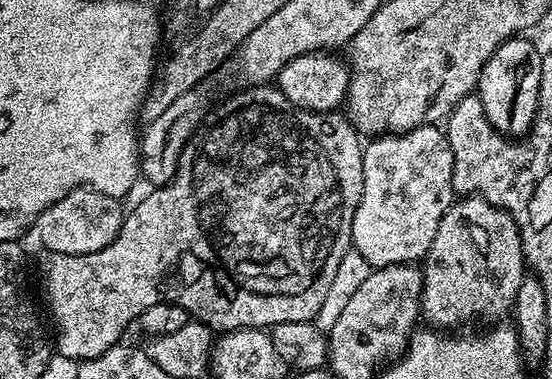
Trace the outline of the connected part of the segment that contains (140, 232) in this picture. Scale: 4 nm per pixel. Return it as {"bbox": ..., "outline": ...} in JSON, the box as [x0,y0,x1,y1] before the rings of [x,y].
{"bbox":[41,85,363,361],"outline":[[[262,85],[259,87],[245,87],[234,93],[230,99],[225,99],[213,112],[206,114],[200,120],[199,126],[185,143],[185,147],[181,151],[181,156],[177,162],[177,176],[170,183],[166,183],[164,187],[158,187],[150,190],[150,195],[134,209],[133,212],[124,216],[121,224],[121,232],[115,237],[115,241],[111,241],[111,245],[107,245],[103,249],[99,249],[95,253],[87,253],[86,255],[68,255],[67,253],[55,253],[54,251],[45,251],[41,259],[41,287],[45,290],[45,299],[49,302],[49,311],[53,314],[53,323],[57,326],[57,339],[55,335],[55,351],[56,354],[84,361],[86,359],[94,359],[103,353],[107,353],[109,347],[118,346],[122,342],[121,334],[128,327],[129,322],[140,320],[143,309],[151,309],[151,305],[155,305],[158,301],[162,303],[174,303],[179,305],[185,312],[190,315],[196,322],[205,324],[210,331],[214,333],[224,333],[239,330],[241,328],[262,328],[271,329],[275,325],[283,325],[287,321],[303,321],[304,323],[313,321],[320,311],[320,306],[326,300],[328,286],[334,280],[335,272],[338,270],[339,261],[343,255],[351,250],[353,234],[351,233],[351,225],[353,224],[353,214],[359,205],[359,197],[363,197],[363,139],[357,129],[349,122],[348,118],[340,110],[336,111],[300,111],[298,107],[293,107],[291,101],[287,101],[287,97],[283,97],[283,93],[276,85]]]}

